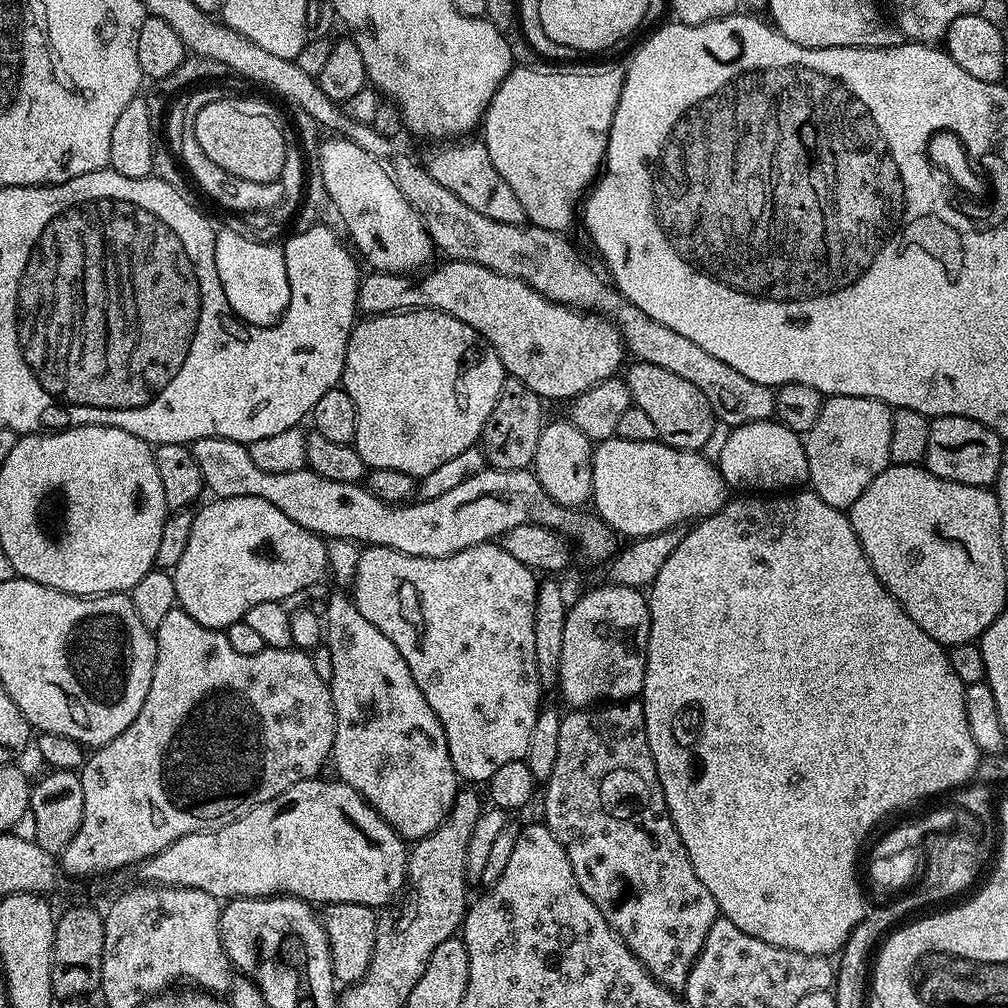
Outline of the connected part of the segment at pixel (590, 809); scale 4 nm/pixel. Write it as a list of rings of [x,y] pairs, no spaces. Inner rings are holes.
[[[639,699],[608,702],[603,706],[581,708],[561,715],[560,729],[558,730],[558,762],[554,762],[554,770],[546,782],[548,788],[544,792],[544,816],[543,823],[558,838],[562,850],[566,850],[566,858],[570,858],[570,870],[574,870],[574,878],[578,878],[578,886],[582,886],[582,894],[602,910],[602,918],[618,933],[622,942],[644,964],[644,969],[662,986],[673,990],[683,990],[686,986],[686,978],[706,942],[706,934],[710,934],[710,926],[720,916],[720,907],[714,902],[714,894],[702,886],[698,874],[694,874],[694,866],[690,866],[690,854],[686,854],[686,846],[682,846],[682,838],[674,826],[674,822],[668,813],[664,791],[660,785],[660,779],[654,766],[654,758],[650,754],[650,742],[646,738],[646,718],[644,717],[644,705]]]

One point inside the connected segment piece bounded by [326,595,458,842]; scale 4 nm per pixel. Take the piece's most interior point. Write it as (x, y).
(389, 745)

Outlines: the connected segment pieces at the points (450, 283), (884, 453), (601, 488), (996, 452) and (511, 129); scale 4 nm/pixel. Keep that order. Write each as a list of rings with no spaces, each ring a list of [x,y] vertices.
[[[451,258],[443,262],[445,264],[437,263],[413,273],[369,271],[369,276],[367,273],[360,282],[357,309],[365,317],[385,316],[391,312],[419,312],[425,308],[458,318],[458,322],[466,322],[466,326],[473,328],[482,339],[490,342],[490,346],[494,346],[508,376],[518,378],[518,382],[526,382],[526,386],[530,386],[530,390],[534,390],[534,394],[545,401],[570,402],[573,397],[580,396],[604,380],[613,379],[619,373],[616,371],[619,370],[620,363],[621,368],[625,363],[624,338],[611,320],[548,300],[526,282],[510,278],[506,274],[498,274],[486,266],[478,266],[478,262]]]
[[[830,396],[825,399],[818,414],[818,422],[803,437],[806,461],[809,462],[807,483],[822,502],[841,510],[851,509],[854,502],[891,461],[891,430],[893,409],[869,396]]]
[[[615,435],[610,440],[599,441],[592,450],[592,499],[590,504],[591,507],[596,507],[593,508],[595,515],[599,516],[613,532],[621,537],[628,536],[624,538],[639,538],[649,536],[650,534],[658,534],[662,530],[679,528],[687,525],[689,522],[699,522],[706,516],[712,516],[729,499],[730,488],[720,476],[720,470],[717,468],[717,465],[711,459],[708,461],[704,455],[703,451],[691,452],[690,450],[682,450],[681,448],[665,444],[659,439],[651,440],[650,442],[630,442],[626,438]]]
[[[937,416],[929,426],[929,445],[923,463],[940,478],[970,486],[992,486],[1000,474],[1000,463],[1006,455],[1005,441],[993,428],[966,416]]]
[[[623,63],[576,64],[565,72],[543,72],[541,68],[516,66],[508,73],[484,111],[482,139],[494,170],[506,178],[518,202],[522,202],[527,223],[563,233],[575,216],[577,219],[582,197],[595,185],[604,167],[608,131],[614,122],[614,110],[618,110],[626,68]]]

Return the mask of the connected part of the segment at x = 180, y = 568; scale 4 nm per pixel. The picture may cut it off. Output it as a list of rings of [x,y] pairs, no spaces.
[[[216,498],[211,502],[213,504],[193,515],[190,542],[186,542],[186,550],[172,572],[176,603],[194,618],[194,622],[207,628],[227,630],[232,624],[243,621],[250,606],[275,600],[288,602],[291,596],[314,587],[327,574],[329,545],[310,530],[290,522],[278,506],[270,506],[270,502],[262,498]]]

